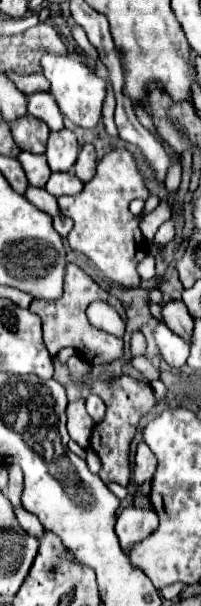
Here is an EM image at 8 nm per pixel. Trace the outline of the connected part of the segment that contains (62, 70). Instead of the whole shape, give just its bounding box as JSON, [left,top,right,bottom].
[42,54,106,128]

